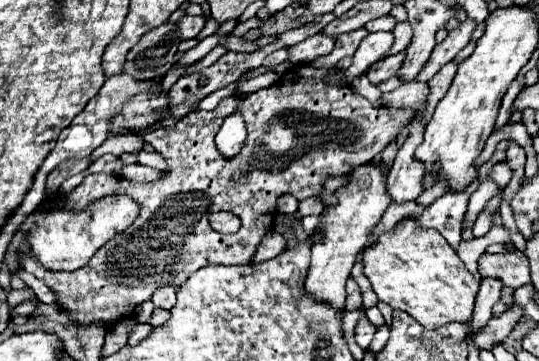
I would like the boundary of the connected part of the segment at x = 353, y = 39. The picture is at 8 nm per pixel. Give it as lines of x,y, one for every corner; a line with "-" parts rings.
364,28
356,30
356,32
350,32
350,34
344,34
344,36
338,36
336,40
336,46
334,50
328,54
328,56
320,56
320,60
312,60
310,66
316,66
316,68
324,68
324,70
330,70
330,68
336,68
336,64
346,58
346,56
354,56
360,40
368,36
368,32

